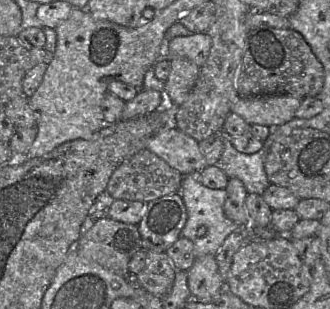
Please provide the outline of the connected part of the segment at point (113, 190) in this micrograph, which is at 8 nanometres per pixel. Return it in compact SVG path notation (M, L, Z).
M144 149L125 160L110 176L106 192L114 200L147 203L160 197L178 193L183 175L171 168L157 155Z

